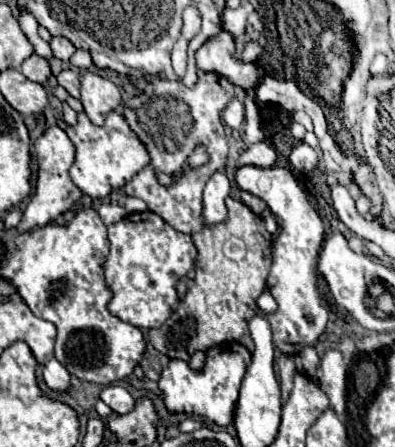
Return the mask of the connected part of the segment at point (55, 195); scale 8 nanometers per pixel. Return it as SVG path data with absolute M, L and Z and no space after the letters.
M53 125L33 145L35 145L35 153L37 153L37 181L35 181L35 193L31 195L31 201L27 203L21 223L19 223L19 229L23 229L23 231L51 223L57 215L71 209L73 203L79 201L79 197L81 197L81 191L77 187L73 187L73 181L69 179L69 173L67 173L75 159L75 147L69 141L69 137L65 135L65 131L57 125Z

